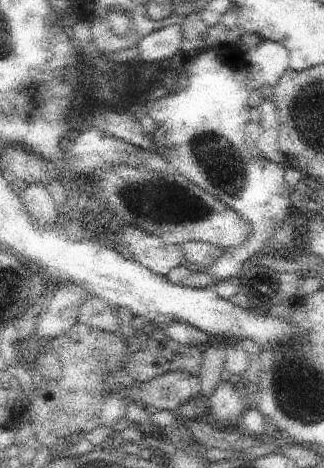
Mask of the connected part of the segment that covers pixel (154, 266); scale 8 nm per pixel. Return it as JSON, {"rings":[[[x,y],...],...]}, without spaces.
{"rings":[[[125,224],[121,228],[121,244],[133,252],[133,259],[163,277],[168,273],[167,265],[170,262],[176,266],[184,260],[184,254],[179,244],[168,246],[159,237],[151,236],[147,232],[139,230],[137,226]]]}

